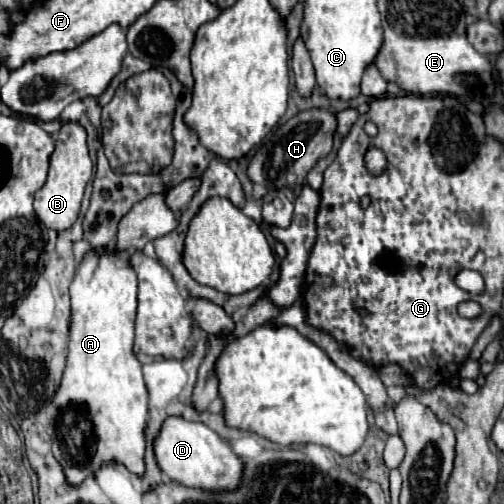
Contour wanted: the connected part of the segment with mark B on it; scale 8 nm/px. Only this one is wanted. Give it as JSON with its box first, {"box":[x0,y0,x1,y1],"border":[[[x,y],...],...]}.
{"box":[35,123,93,233],"border":[[[79,123],[63,125],[61,131],[57,133],[55,141],[57,141],[57,145],[51,155],[47,183],[35,193],[35,213],[45,223],[47,229],[53,229],[59,233],[59,231],[69,229],[79,217],[85,187],[93,177],[93,161],[89,157],[85,129]]]}

